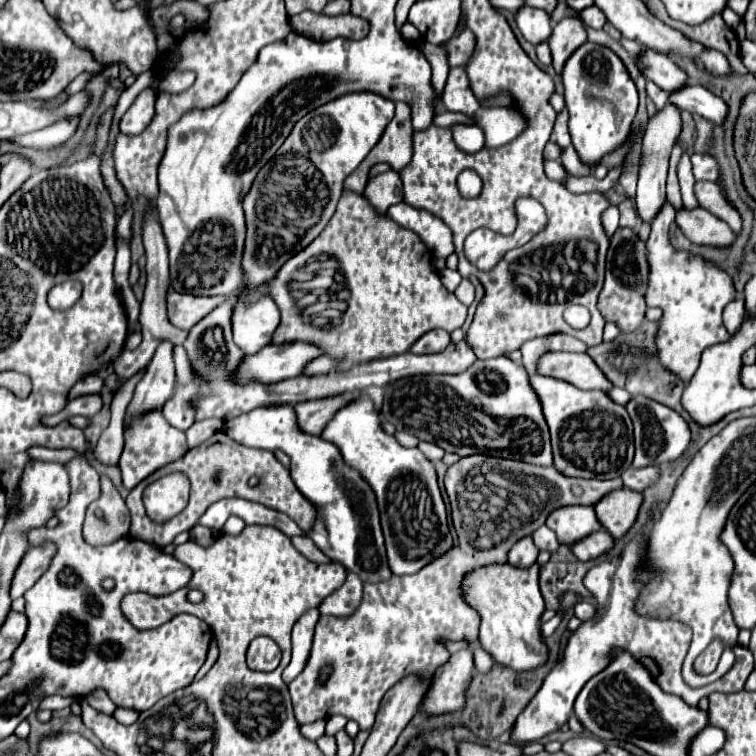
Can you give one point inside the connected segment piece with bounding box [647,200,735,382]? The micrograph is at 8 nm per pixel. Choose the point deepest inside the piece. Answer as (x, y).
(692, 293)

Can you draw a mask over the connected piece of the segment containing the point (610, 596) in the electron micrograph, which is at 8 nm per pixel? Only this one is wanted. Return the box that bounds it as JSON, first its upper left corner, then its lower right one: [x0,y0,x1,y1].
[511,536,753,742]

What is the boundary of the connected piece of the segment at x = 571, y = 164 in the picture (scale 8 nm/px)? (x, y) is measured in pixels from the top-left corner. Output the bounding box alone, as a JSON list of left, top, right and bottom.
[561,146,591,176]

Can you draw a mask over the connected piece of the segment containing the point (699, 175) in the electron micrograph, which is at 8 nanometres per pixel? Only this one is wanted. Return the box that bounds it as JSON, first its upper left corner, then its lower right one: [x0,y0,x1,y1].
[693,154,719,182]

